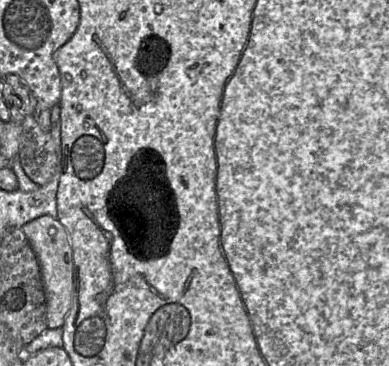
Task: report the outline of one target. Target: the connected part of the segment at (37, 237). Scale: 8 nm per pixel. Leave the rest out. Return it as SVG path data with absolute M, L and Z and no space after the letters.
M43 215L31 220L21 228L26 235L40 265L46 298L48 328L62 327L70 309L74 292L74 264L70 239L57 218Z

